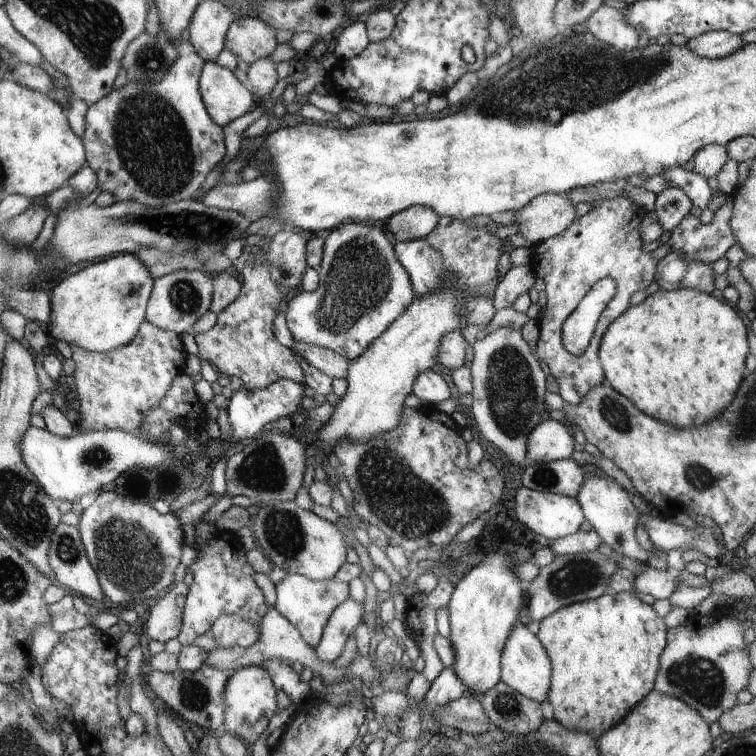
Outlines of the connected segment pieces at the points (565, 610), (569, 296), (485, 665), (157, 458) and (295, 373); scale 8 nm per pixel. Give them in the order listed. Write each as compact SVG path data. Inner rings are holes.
M631 591L608 592L596 599L569 604L542 619L536 636L551 659L552 681L548 703L554 709L554 720L568 730L586 732L596 738L616 726L654 690L659 659L667 646L669 632L664 619L652 605L644 603Z
M625 194L613 199L601 199L592 203L591 209L584 216L578 217L564 232L531 248L533 271L536 278L544 280L547 297L546 309L538 321L540 334L534 351L535 355L542 359L544 367L550 370L549 374L556 378L564 403L574 406L580 404L592 388L604 382L606 373L599 359L599 346L604 333L614 320L631 307L630 296L637 290L648 287L660 272L660 259L652 252L643 251L645 242L640 232L648 219L645 210ZM604 277L616 280L618 292L602 311L584 356L574 356L563 344L562 325L592 286Z
M490 552L458 582L448 604L451 630L448 640L456 652L456 660L450 668L466 686L467 694L478 702L502 679L504 644L507 644L508 636L516 627L524 606L524 592L529 582L520 580L514 574L514 564L506 552Z
M30 426L20 440L23 458L44 492L54 500L77 502L82 496L102 490L128 468L150 468L164 464L168 450L162 444L144 440L140 433L127 433L118 429L92 431L73 436L56 436L50 431Z
M263 258L248 259L241 272L242 288L240 296L230 306L217 314L215 326L204 334L196 334L198 356L227 377L238 376L242 388L250 391L264 389L280 379L303 383L303 370L296 362L295 352L283 346L274 336L272 325L280 309L280 301L285 299L283 289L272 280L270 266Z

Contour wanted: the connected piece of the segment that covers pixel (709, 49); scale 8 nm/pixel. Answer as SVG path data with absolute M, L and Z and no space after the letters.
M712 31L688 39L686 48L700 58L717 59L736 52L744 44L740 35L730 34L728 31Z

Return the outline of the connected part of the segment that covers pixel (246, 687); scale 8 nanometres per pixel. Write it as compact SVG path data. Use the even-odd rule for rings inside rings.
M264 665L244 666L240 670L230 671L224 688L224 704L226 716L221 732L238 736L244 744L252 746L252 742L266 730L270 718L278 712L276 706L276 688Z

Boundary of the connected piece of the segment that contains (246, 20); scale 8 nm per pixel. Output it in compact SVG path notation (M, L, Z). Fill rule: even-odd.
M240 17L229 26L225 36L225 47L247 64L269 58L276 50L276 28L266 24L262 18Z

